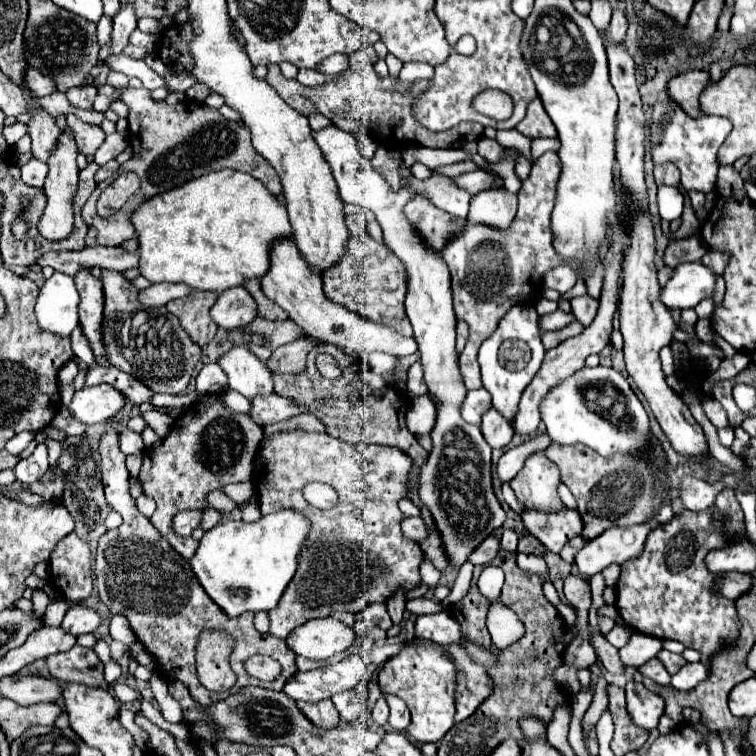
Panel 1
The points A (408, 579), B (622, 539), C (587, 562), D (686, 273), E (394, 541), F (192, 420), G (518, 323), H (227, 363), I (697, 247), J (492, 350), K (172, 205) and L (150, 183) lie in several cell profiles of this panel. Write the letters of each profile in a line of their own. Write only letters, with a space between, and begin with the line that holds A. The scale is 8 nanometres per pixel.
A E
B C
D
F
G J
H
I
K
L

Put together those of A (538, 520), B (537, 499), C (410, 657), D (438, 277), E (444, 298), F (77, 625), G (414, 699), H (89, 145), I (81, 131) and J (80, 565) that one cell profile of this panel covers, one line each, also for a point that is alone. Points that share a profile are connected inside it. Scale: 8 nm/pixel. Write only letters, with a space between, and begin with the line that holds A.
A
B
C G
D E
F
H I
J

